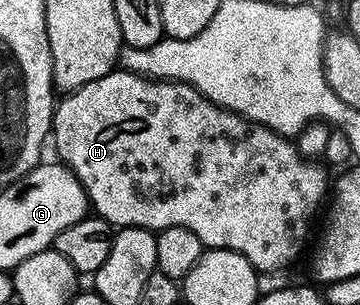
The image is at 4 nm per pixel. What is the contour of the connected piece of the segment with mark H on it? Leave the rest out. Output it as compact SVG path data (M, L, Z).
M114 69L112 71L108 71L106 75L99 77L99 81L91 81L90 83L83 85L79 89L68 92L68 94L66 94L62 99L65 100L63 100L62 103L60 100L60 102L56 104L53 113L51 143L52 146L53 143L55 146L57 146L56 158L73 171L78 184L80 184L80 186L84 188L86 197L88 199L88 206L95 212L96 218L107 220L110 225L117 229L120 229L122 227L147 227L154 233L162 231L163 229L167 229L168 227L182 227L183 229L191 229L191 233L195 233L195 237L199 237L202 248L212 249L214 247L218 247L219 249L227 249L228 251L239 253L244 257L244 259L246 259L246 261L249 262L249 264L251 264L251 266L253 266L254 271L258 273L280 272L282 270L280 267L287 266L288 263L291 262L292 259L300 253L301 246L303 246L305 243L304 235L309 231L309 222L312 221L313 214L316 213L317 206L319 206L321 203L321 198L323 198L324 195L326 198L327 183L325 187L326 168L322 166L320 162L303 158L300 152L297 151L296 142L290 141L288 138L286 138L286 136L275 133L274 131L267 129L263 125L259 125L258 123L250 123L249 120L242 117L242 115L236 115L233 111L228 111L227 109L223 109L219 105L215 105L207 97L200 95L199 92L196 91L195 88L191 85L187 85L186 83L170 83L168 79L150 79L147 75L137 75L134 71L126 71L124 69Z

